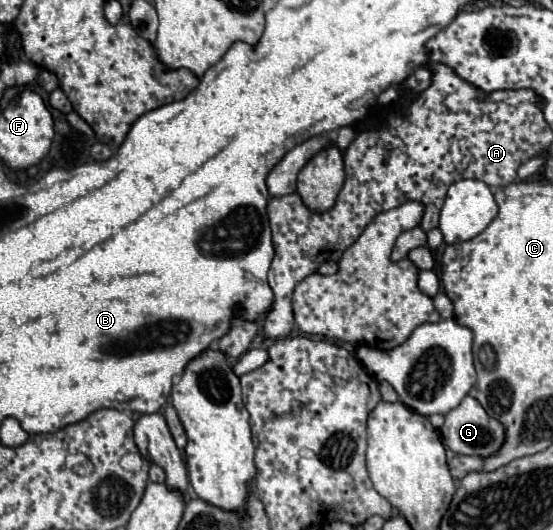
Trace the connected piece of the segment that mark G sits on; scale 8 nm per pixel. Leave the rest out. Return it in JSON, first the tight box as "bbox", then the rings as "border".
{"bbox":[440,395,504,457],"border":[[[466,395],[462,399],[462,403],[446,415],[446,421],[444,421],[442,429],[440,429],[440,435],[442,435],[442,443],[446,447],[450,447],[458,455],[488,457],[492,453],[496,453],[500,449],[500,445],[504,443],[504,427],[502,427],[502,423],[488,417],[484,407],[470,395]]]}

